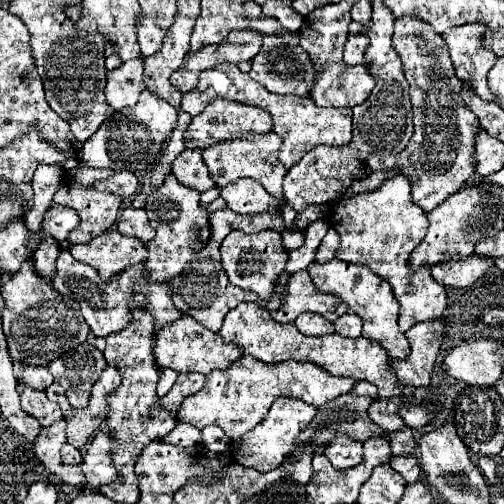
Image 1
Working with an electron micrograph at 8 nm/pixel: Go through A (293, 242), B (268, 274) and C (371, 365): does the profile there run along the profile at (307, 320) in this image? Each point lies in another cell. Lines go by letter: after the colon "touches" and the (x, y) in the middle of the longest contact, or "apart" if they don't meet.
A: apart
B: apart
C: touches (310, 335)

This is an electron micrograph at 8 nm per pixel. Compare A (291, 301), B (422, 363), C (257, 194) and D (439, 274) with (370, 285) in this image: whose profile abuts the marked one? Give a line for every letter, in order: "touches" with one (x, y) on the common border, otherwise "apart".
A: touches (326, 292)
B: touches (409, 350)
C: apart
D: apart

